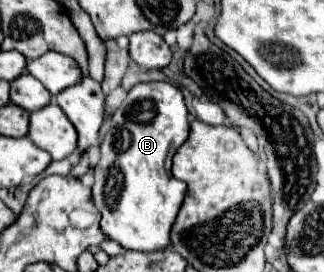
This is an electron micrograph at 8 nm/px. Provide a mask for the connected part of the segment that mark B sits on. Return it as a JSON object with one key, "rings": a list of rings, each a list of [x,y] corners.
{"rings":[[[144,82],[136,84],[116,114],[110,120],[110,128],[100,144],[100,162],[94,168],[94,206],[100,210],[102,220],[102,232],[120,246],[128,250],[140,250],[140,252],[152,252],[160,250],[162,246],[170,244],[170,226],[174,224],[174,218],[180,210],[180,204],[186,194],[186,184],[176,180],[170,172],[172,156],[178,146],[184,144],[190,132],[188,122],[188,110],[184,104],[182,90],[170,82]]]}

